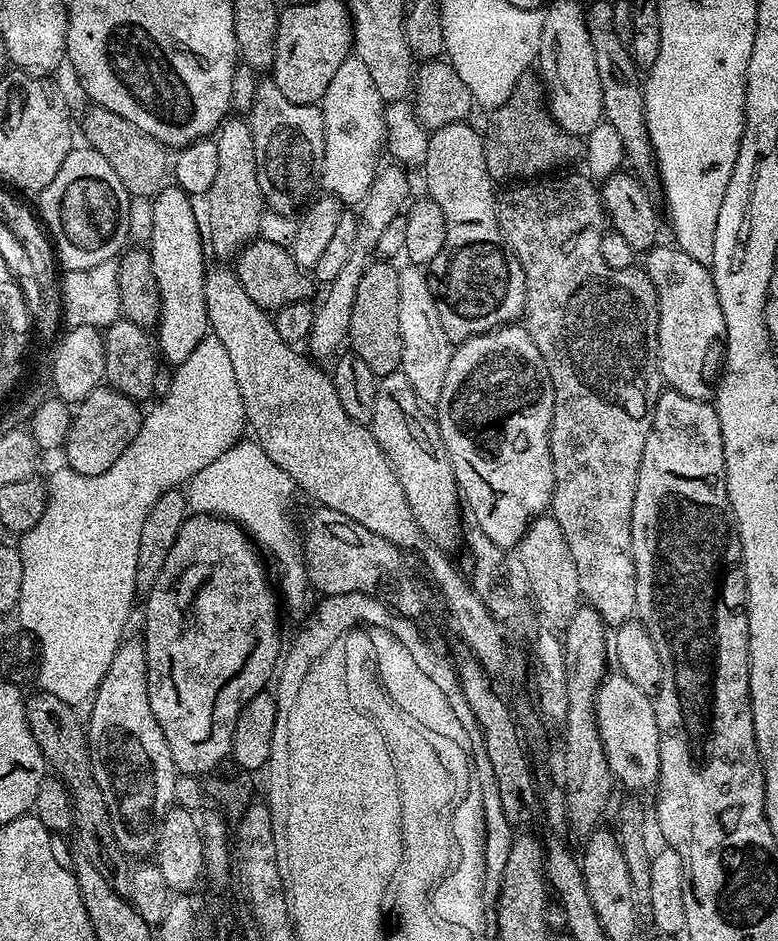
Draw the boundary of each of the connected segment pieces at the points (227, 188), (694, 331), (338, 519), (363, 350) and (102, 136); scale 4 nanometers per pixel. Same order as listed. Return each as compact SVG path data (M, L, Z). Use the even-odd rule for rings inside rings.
M234 118L225 119L215 133L214 139L218 146L218 174L214 178L214 186L210 186L206 203L208 203L208 224L206 220L206 232L212 235L210 240L210 252L216 256L235 257L245 244L257 239L260 235L258 222L266 210L262 190L258 186L258 166L254 154L254 138L252 137L252 125L247 119Z
M657 246L647 253L646 259L648 261L642 264L642 268L648 273L658 298L656 357L660 363L663 383L671 391L686 394L686 398L711 401L718 384L718 377L722 372L726 322L722 318L722 306L718 306L718 294L712 281L709 265L694 262L690 254L686 254L681 248L675 246L669 246L669 248Z
M317 507L316 513L302 524L302 547L304 549L304 565L308 567L308 580L313 589L324 596L338 594L366 594L370 598L387 604L397 616L417 618L424 612L424 592L418 581L412 577L408 569L405 553L395 548L386 538L366 530L366 526L358 526L346 514L338 510Z
M374 260L358 282L358 295L354 298L354 310L350 314L350 330L347 343L352 344L351 355L362 358L377 378L400 371L402 362L402 334L398 330L398 272L388 260Z
M89 107L84 116L84 136L87 147L98 150L106 162L110 162L114 174L122 178L122 186L128 191L129 197L155 197L161 188L165 187L166 177L170 172L170 152L163 144L150 134L138 130L134 122L126 122L126 118L118 118L105 108ZM165 176L165 180L164 180Z

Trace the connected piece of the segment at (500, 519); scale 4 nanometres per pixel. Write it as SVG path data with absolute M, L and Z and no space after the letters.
M513 322L505 324L502 328L493 328L491 332L479 332L477 336L470 336L467 340L455 345L450 358L450 370L446 370L446 382L442 386L442 398L434 405L434 419L437 428L440 429L440 437L446 446L446 454L452 463L452 469L456 475L456 486L460 489L463 503L472 511L476 519L475 527L494 546L505 550L515 549L520 540L526 534L528 527L538 516L543 516L552 507L552 495L554 494L554 462L548 445L548 431L554 414L554 390L550 382L550 374L546 370L546 362L542 362L542 354L538 346L530 338L527 327Z

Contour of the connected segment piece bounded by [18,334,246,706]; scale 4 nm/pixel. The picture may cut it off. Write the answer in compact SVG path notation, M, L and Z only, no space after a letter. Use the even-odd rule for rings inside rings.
M211 334L205 336L202 342L198 342L198 346L194 346L194 350L190 352L190 358L186 358L186 362L175 365L173 372L176 373L173 374L172 381L168 384L168 393L149 412L147 409L143 413L140 429L134 442L130 442L130 446L126 446L126 450L122 450L122 454L118 454L118 462L114 462L114 466L110 466L110 470L93 476L78 474L73 468L61 466L52 477L47 477L48 501L44 507L42 518L37 520L36 525L28 532L19 537L18 547L22 558L22 594L20 595L18 617L20 616L20 624L24 627L21 629L27 635L36 637L36 643L40 646L38 684L43 691L54 694L54 698L62 698L62 702L73 706L87 705L95 696L121 640L125 639L124 627L127 626L128 619L132 616L132 603L138 599L136 591L138 538L142 538L142 522L146 522L146 514L150 514L150 506L154 506L154 502L158 502L158 498L162 498L164 492L171 492L187 485L192 476L198 474L198 470L203 470L206 466L210 466L210 462L214 462L214 458L226 454L226 450L230 450L230 446L237 444L246 432L242 394L238 390L238 381L234 378L234 365L230 362L230 354L226 354L226 346L222 346L222 342L218 342L216 336Z

